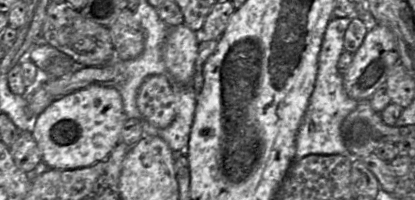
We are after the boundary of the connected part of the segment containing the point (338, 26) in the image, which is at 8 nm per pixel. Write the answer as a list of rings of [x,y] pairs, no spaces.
[[[332,17],[326,27],[318,56],[314,90],[296,137],[296,160],[311,154],[349,156],[341,135],[341,124],[345,117],[357,107],[359,101],[346,93],[343,76],[338,71],[338,61],[344,51],[344,36],[351,19],[350,17]]]

